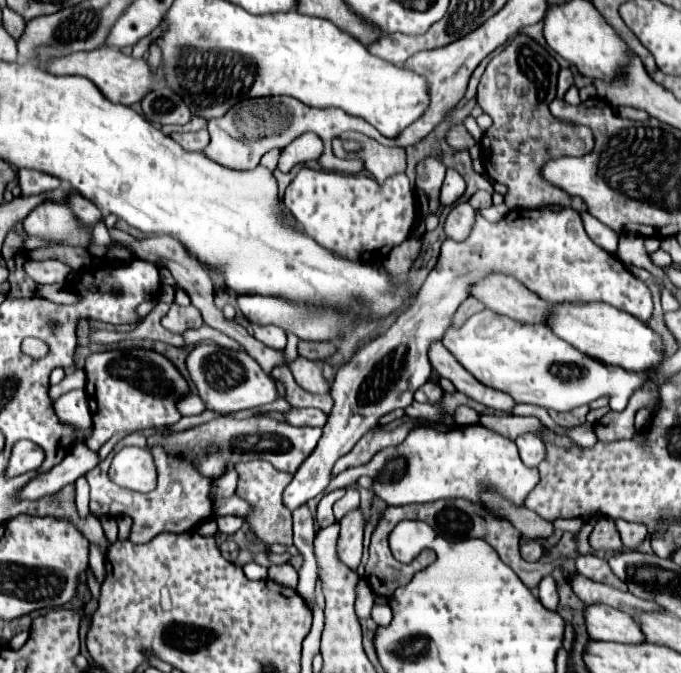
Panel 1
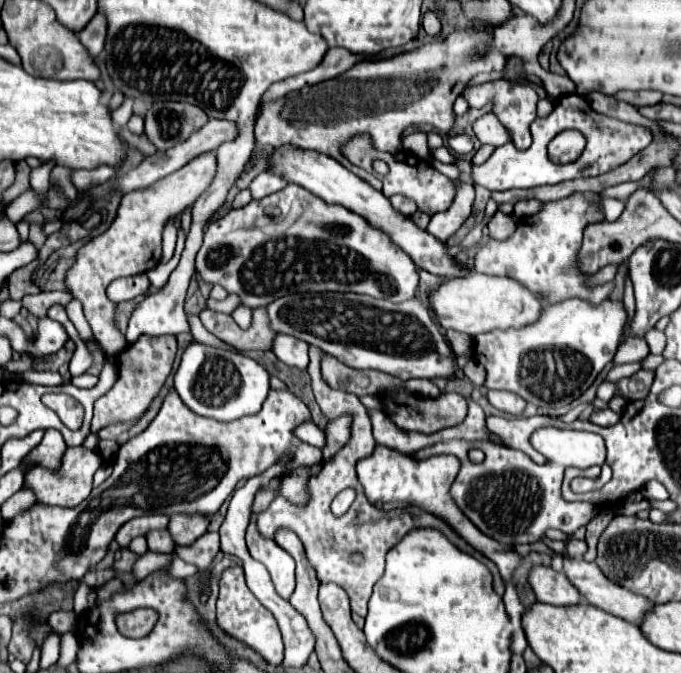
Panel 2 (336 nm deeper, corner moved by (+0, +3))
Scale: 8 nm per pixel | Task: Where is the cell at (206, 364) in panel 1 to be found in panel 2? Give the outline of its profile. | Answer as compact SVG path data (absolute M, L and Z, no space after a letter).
M191 342L185 348L181 364L175 372L175 390L179 392L181 400L195 414L221 422L231 422L243 416L257 414L267 398L269 388L269 372L259 362L243 354L233 354L199 342Z

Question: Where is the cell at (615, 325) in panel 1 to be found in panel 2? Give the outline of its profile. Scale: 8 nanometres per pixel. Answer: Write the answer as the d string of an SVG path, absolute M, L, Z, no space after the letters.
M479 272L465 274L459 278L449 278L437 288L429 292L429 306L437 318L437 322L447 330L453 328L457 332L465 332L471 338L489 332L489 330L507 330L507 328L521 328L529 322L535 322L535 318L541 312L541 302L525 290L519 282L513 282L509 278L495 278L485 276Z

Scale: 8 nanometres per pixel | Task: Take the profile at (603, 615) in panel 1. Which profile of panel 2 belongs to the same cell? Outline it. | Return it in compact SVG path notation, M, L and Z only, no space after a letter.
M533 566L527 580L539 602L553 606L573 606L581 602L581 596L565 574L555 572L551 566Z

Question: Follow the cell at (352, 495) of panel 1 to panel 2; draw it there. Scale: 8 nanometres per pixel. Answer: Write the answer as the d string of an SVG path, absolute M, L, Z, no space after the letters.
M343 490L335 500L333 500L333 504L331 504L331 510L335 512L335 514L343 514L349 506L351 506L351 502L353 502L353 498L355 498L355 494L351 492L351 490Z

